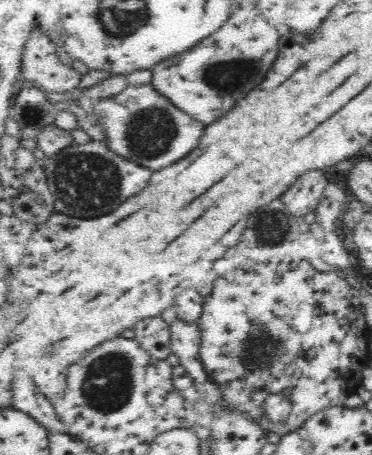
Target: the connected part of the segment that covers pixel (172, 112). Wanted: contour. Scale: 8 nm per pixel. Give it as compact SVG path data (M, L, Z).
M128 84L108 97L86 98L73 108L74 120L95 133L118 156L143 166L151 172L169 167L185 158L203 136L203 124L159 94L149 84Z

